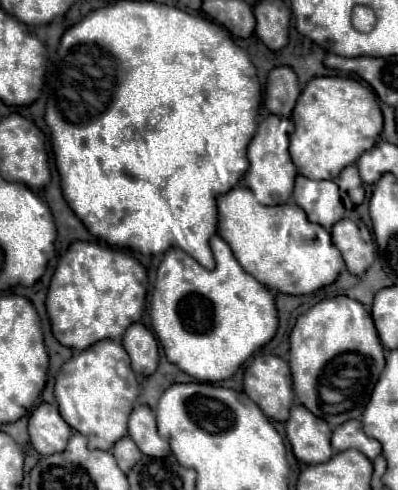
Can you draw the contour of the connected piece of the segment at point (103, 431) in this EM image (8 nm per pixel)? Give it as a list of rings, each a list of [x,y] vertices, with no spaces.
[[[110,339],[76,353],[58,371],[54,395],[62,419],[72,429],[88,437],[88,447],[102,451],[112,449],[114,443],[126,435],[128,415],[138,397],[138,383],[130,367],[128,353],[120,343],[114,343]]]

